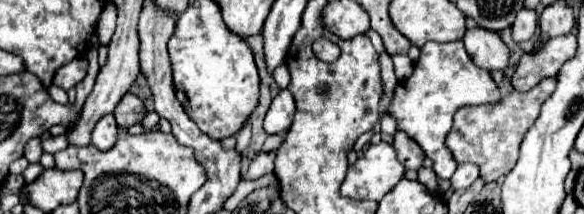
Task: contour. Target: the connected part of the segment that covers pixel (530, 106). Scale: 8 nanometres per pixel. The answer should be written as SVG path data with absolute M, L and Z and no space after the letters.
M556 78L542 80L536 88L528 92L512 90L496 104L460 108L454 114L454 126L446 136L446 148L452 152L456 164L464 164L464 162L476 164L480 168L480 178L486 184L506 176L518 160L518 146L520 140L524 138L524 132L534 124L540 106L554 92L554 88L556 88Z

